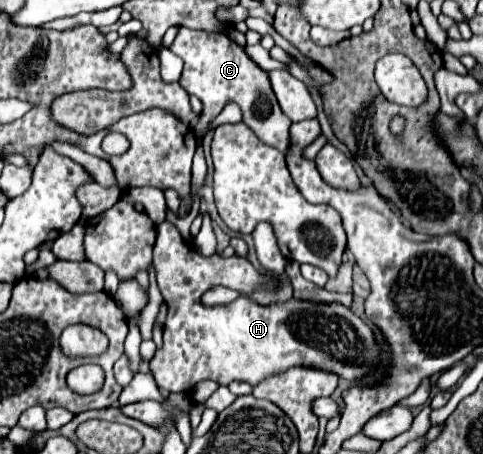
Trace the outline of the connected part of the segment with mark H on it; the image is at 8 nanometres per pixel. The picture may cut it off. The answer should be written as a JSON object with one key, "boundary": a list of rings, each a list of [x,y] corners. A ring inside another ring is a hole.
{"boundary":[[[168,221],[158,227],[154,267],[158,287],[168,305],[168,315],[162,329],[162,347],[156,349],[150,371],[158,389],[166,393],[188,393],[204,379],[218,381],[220,385],[228,385],[236,379],[256,385],[272,373],[282,373],[298,365],[332,371],[350,383],[358,383],[380,353],[372,327],[340,303],[318,305],[298,299],[270,307],[254,303],[248,295],[266,283],[266,277],[262,277],[248,259],[202,257],[194,247],[182,241],[178,229]],[[218,285],[236,289],[242,295],[226,305],[206,307],[202,295]]]}

